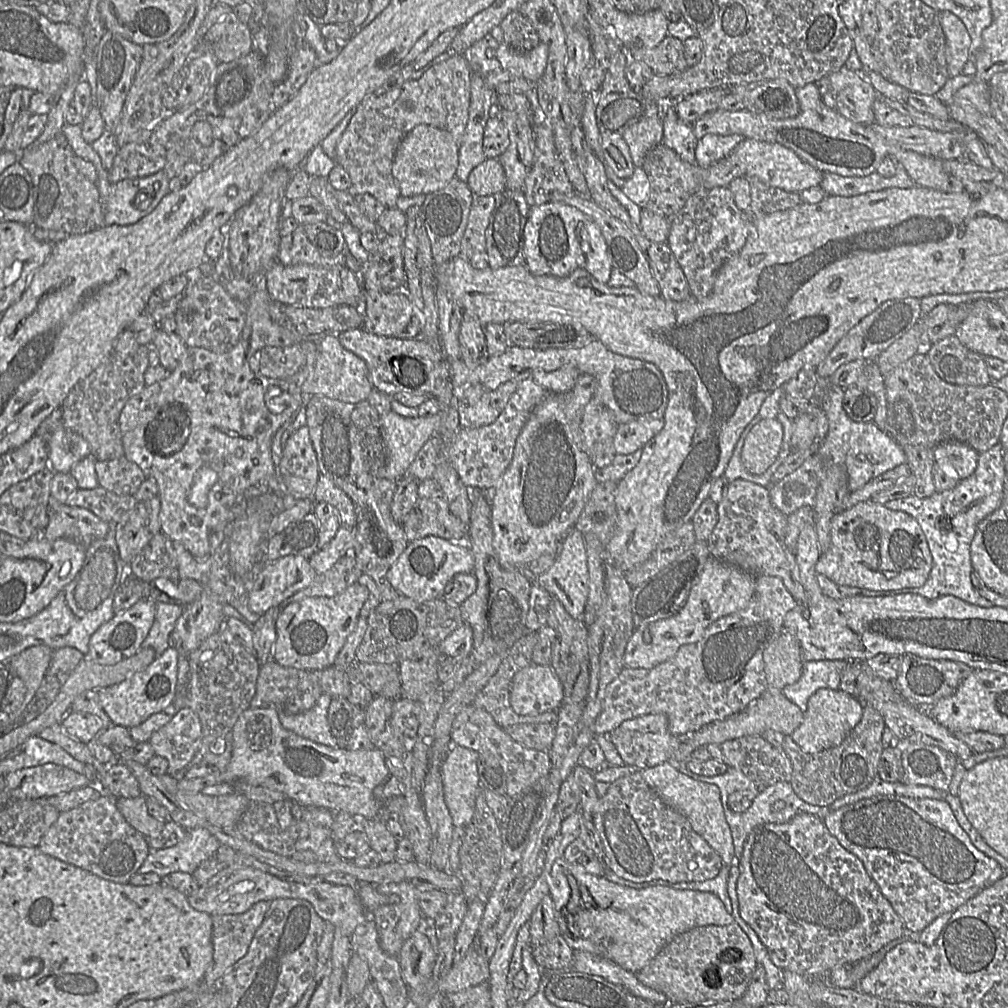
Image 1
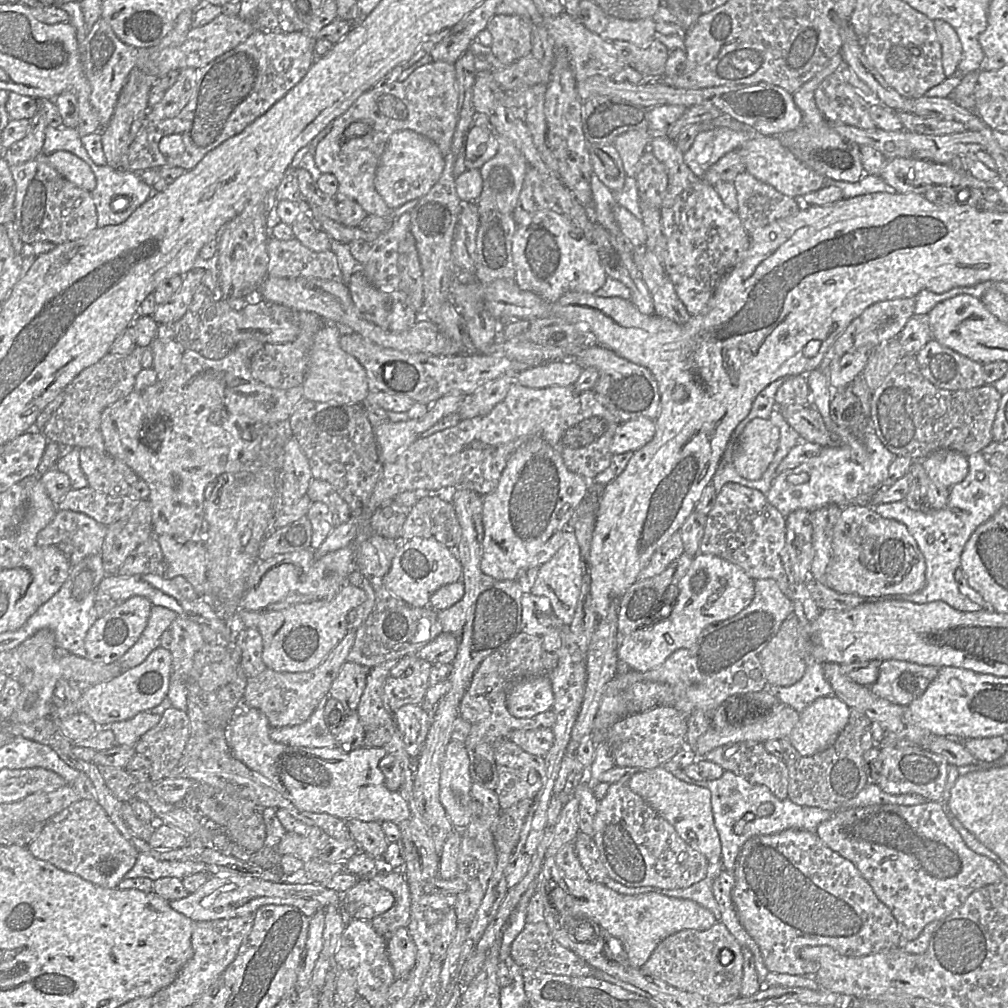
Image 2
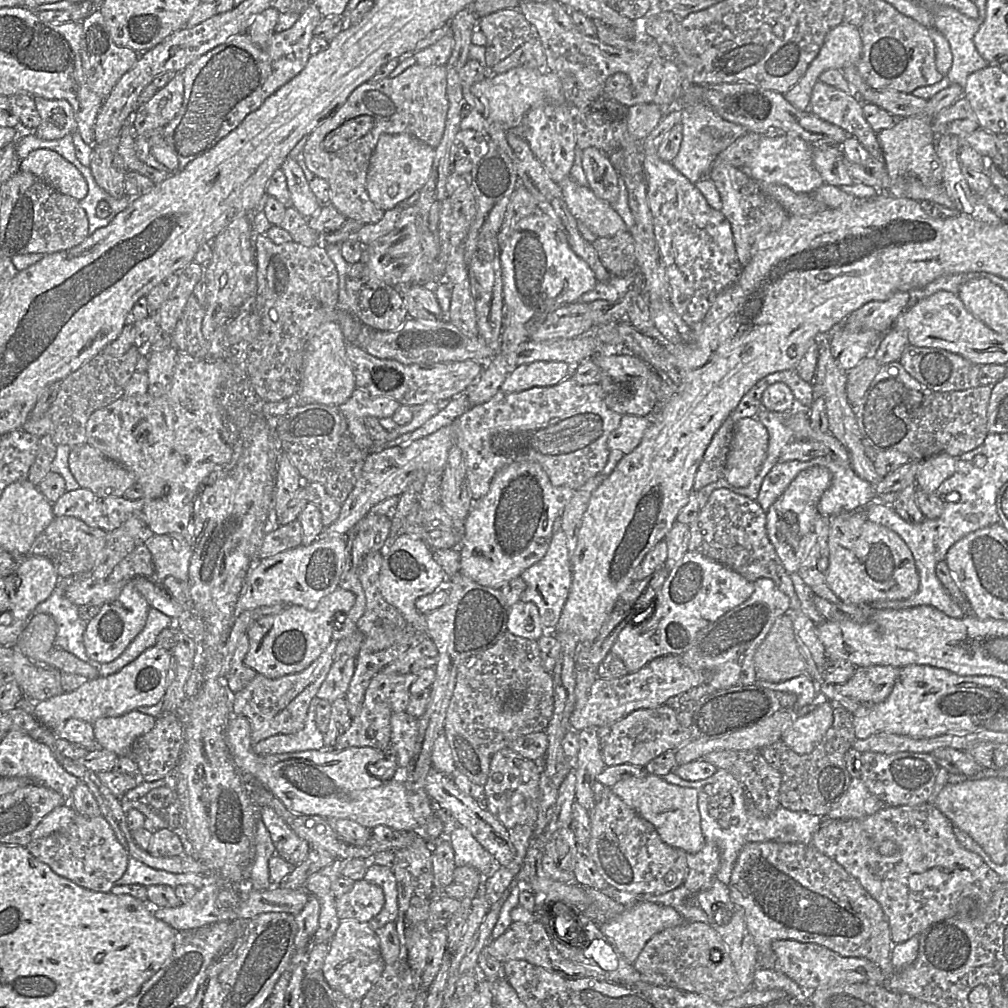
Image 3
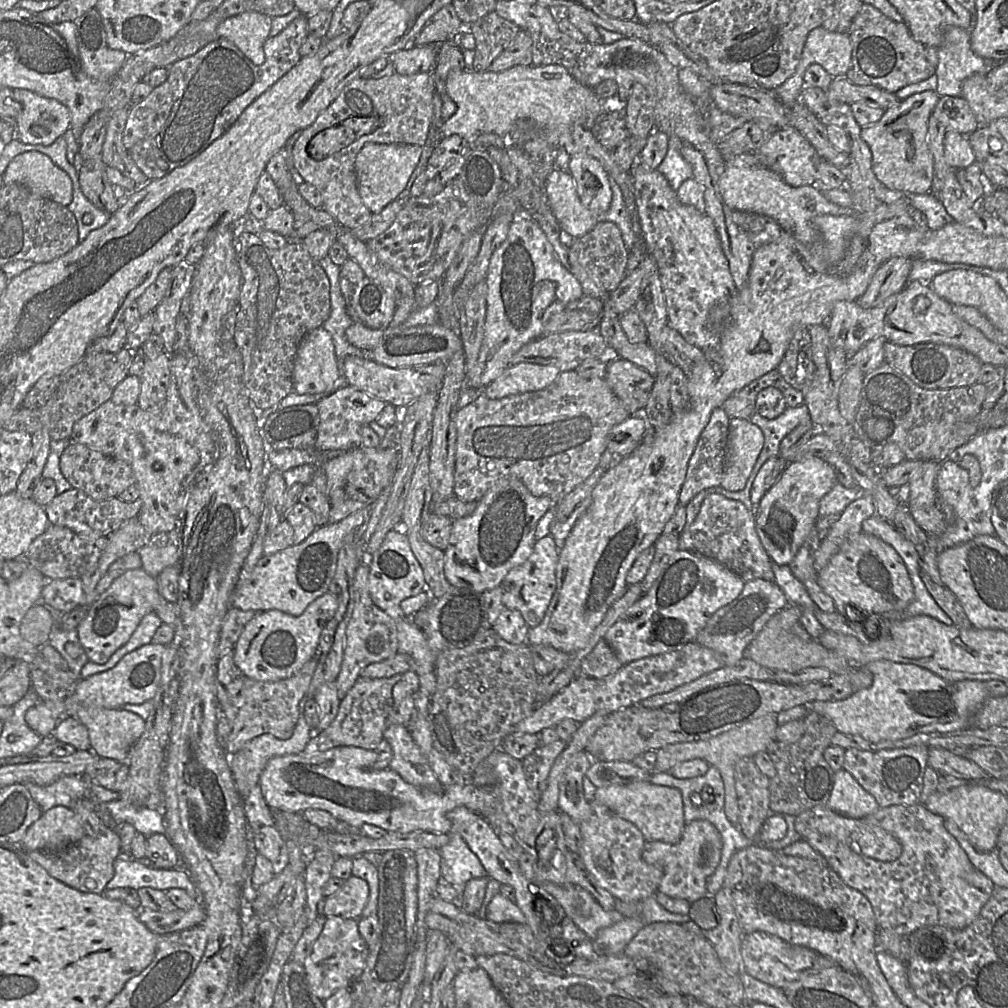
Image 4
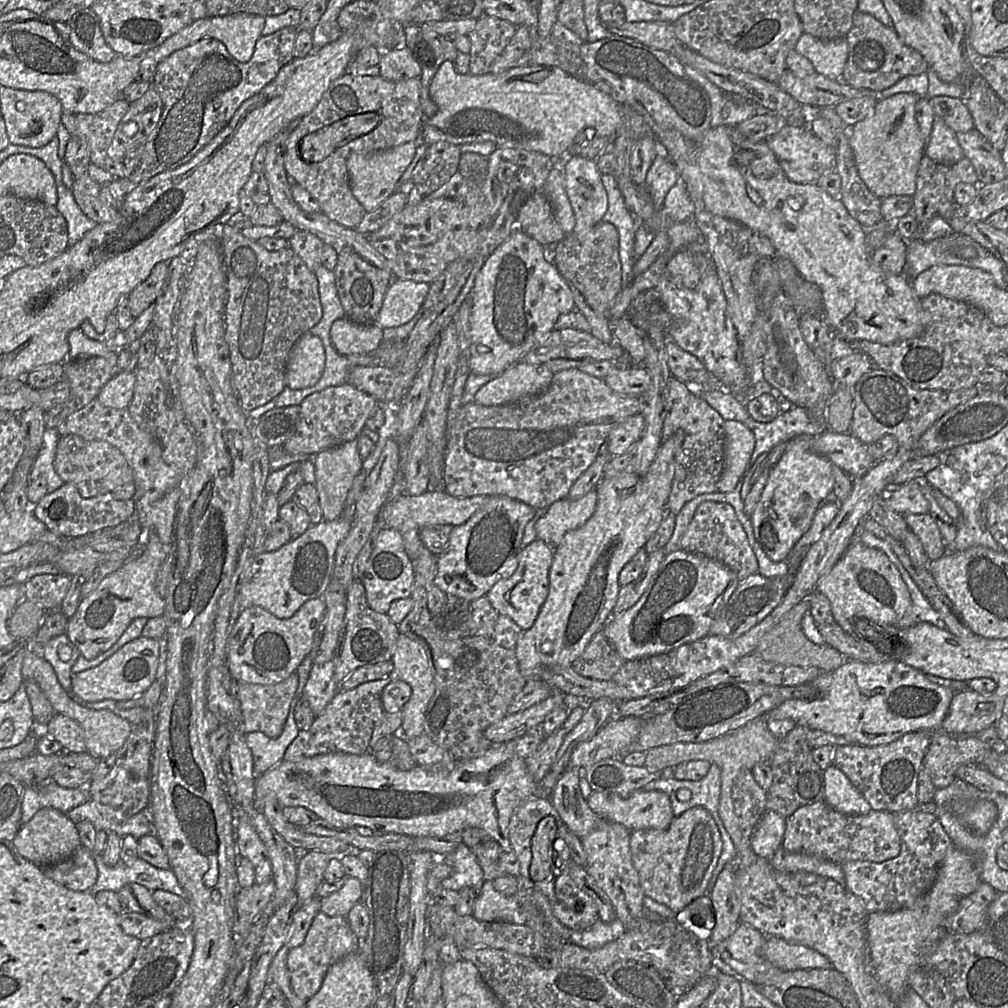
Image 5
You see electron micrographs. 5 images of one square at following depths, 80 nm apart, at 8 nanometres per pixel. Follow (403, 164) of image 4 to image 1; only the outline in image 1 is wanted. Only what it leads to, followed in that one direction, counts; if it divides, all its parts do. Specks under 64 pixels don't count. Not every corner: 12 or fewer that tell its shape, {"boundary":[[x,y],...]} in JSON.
{"boundary":[[414,127],[392,166],[401,196],[456,177],[460,145],[447,130]]}

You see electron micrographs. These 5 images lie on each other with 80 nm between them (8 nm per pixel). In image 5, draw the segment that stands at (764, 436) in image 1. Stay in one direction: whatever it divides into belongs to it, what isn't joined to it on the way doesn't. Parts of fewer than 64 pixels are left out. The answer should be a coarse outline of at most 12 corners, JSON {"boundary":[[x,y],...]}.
{"boundary":[[724,420],[717,491],[734,491],[755,448],[744,422]]}

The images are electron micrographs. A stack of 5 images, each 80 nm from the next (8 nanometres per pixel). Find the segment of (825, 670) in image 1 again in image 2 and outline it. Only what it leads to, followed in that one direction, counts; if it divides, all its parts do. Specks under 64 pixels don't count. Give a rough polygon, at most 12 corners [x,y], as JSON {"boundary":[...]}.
{"boundary":[[809,661],[794,685],[764,690],[800,714],[832,695],[823,664]]}

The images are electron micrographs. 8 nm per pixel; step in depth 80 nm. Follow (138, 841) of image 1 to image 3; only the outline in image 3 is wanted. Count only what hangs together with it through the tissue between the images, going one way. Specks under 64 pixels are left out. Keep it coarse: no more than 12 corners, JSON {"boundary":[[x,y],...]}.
{"boundary":[[101,814],[26,848],[59,876],[110,892],[129,852]]}

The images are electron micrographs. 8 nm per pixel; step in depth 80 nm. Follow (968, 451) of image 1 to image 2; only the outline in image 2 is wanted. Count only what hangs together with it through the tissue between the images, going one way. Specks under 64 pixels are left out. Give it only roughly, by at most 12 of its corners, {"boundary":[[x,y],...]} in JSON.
{"boundary":[[938,450],[922,460],[931,481],[947,487],[963,481],[968,456]]}

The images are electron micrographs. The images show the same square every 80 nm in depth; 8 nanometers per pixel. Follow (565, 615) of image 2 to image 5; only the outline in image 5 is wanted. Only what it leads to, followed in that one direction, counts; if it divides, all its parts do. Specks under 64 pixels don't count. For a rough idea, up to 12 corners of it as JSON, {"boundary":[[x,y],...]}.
{"boundary":[[524,546],[485,595],[523,631],[549,593],[554,548]]}

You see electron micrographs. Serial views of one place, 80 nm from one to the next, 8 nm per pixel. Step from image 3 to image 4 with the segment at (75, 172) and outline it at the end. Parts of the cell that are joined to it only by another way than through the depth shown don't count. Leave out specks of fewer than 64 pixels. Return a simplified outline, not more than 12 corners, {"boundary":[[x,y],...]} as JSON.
{"boundary":[[38,151],[13,158],[3,183],[67,206],[69,175]]}

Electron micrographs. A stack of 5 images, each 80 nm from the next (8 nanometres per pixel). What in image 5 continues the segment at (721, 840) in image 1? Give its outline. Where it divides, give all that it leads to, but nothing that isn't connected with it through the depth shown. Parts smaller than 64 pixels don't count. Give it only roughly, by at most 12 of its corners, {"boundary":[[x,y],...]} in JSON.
{"boundary":[[640,789],[627,797],[592,792],[603,820],[631,831],[665,830],[675,818],[670,797]]}

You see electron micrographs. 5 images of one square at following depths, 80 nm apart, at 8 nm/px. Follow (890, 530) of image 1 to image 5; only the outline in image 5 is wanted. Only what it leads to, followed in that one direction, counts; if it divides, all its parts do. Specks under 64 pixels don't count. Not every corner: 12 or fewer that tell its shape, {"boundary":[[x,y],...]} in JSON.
{"boundary":[[861,541],[815,590],[834,622],[895,626],[911,605],[898,568]]}

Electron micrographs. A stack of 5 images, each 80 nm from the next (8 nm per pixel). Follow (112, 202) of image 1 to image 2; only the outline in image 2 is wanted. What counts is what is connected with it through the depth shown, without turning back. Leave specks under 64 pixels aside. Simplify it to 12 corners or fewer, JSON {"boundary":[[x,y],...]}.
{"boundary":[[90,164],[97,227],[125,222],[135,209],[113,211],[120,195],[143,204],[151,187],[141,171]]}

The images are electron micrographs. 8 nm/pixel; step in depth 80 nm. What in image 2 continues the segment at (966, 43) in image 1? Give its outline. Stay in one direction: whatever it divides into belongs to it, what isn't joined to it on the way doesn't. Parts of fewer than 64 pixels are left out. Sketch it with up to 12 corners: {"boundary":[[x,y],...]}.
{"boundary":[[936,20],[946,77],[958,73],[962,44],[955,29]]}

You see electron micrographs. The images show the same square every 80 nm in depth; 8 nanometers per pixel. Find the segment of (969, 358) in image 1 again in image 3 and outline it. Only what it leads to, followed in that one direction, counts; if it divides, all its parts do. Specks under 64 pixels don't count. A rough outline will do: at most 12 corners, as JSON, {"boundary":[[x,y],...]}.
{"boundary":[[909,345],[898,362],[937,392],[980,385],[980,366],[944,349]]}

